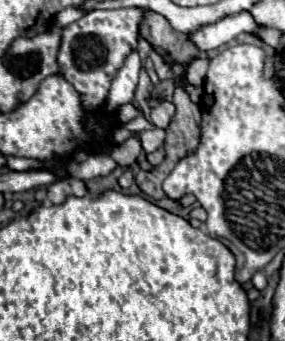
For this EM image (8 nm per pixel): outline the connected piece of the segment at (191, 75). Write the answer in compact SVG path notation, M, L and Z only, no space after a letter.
M196 58L196 60L192 60L192 62L188 64L188 72L186 72L188 84L192 84L192 86L202 86L202 80L204 80L204 76L206 76L208 64L210 64L208 58Z

